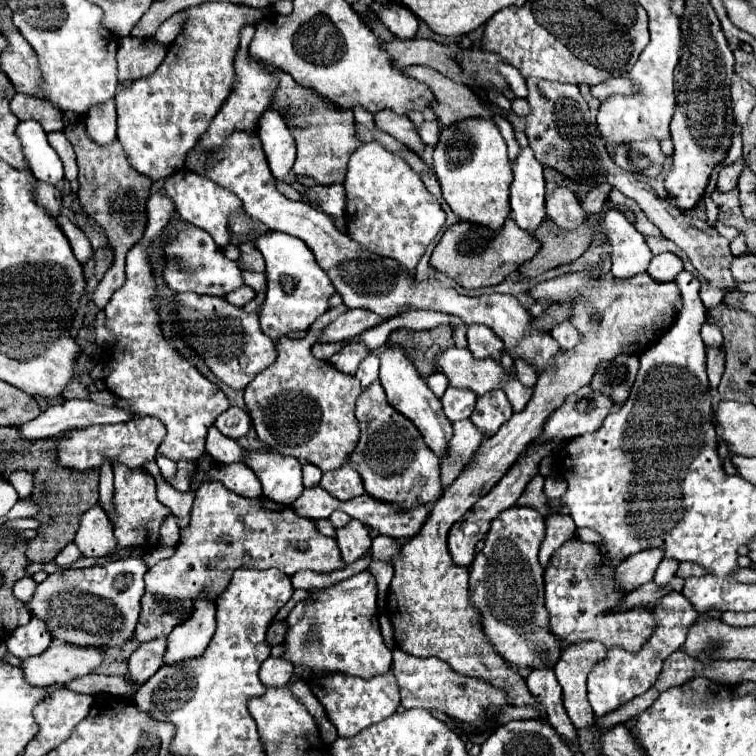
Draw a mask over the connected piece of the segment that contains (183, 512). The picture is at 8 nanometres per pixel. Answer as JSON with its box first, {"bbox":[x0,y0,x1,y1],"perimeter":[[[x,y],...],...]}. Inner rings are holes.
{"bbox":[146,461,194,527],"perimeter":[[[155,461],[146,464],[146,470],[156,480],[156,495],[158,501],[164,503],[178,519],[180,519],[180,527],[184,527],[184,523],[190,517],[190,507],[192,507],[192,499],[194,499],[194,487],[188,493],[180,493],[176,489],[172,489],[164,479],[162,479],[159,467]]]}

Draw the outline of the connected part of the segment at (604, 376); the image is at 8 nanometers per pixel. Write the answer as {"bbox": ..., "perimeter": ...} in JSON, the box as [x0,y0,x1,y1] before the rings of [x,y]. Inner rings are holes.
{"bbox":[590,355,638,405],"perimeter":[[[618,355],[612,361],[602,361],[592,377],[590,387],[602,395],[608,395],[612,403],[622,405],[630,395],[638,365],[636,355]]]}

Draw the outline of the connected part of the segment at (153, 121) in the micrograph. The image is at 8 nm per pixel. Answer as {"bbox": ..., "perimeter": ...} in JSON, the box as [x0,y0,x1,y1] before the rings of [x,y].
{"bbox":[116,3,266,179],"perimeter":[[[202,3],[186,9],[188,17],[184,23],[182,33],[174,39],[174,43],[168,45],[168,53],[164,63],[148,77],[142,77],[134,81],[130,87],[116,93],[116,113],[118,113],[118,141],[122,143],[130,165],[150,179],[162,179],[174,175],[174,171],[182,169],[182,159],[186,157],[186,151],[194,147],[198,141],[198,135],[206,131],[206,123],[210,123],[210,117],[214,117],[214,111],[222,105],[222,99],[226,99],[226,91],[230,91],[230,83],[234,83],[234,55],[240,45],[240,31],[246,25],[256,25],[266,9],[256,7],[240,7],[234,3]]]}

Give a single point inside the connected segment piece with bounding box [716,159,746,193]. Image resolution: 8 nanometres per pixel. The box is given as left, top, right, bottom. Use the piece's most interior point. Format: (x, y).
(727, 178)

